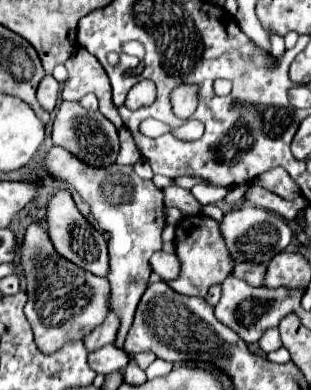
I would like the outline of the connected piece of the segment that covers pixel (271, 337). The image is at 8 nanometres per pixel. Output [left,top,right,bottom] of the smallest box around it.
[259,329,281,353]

